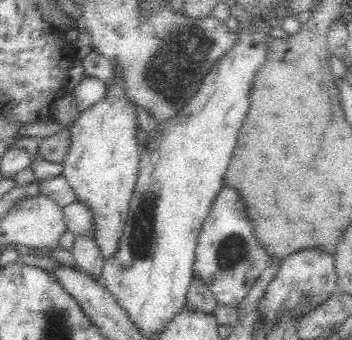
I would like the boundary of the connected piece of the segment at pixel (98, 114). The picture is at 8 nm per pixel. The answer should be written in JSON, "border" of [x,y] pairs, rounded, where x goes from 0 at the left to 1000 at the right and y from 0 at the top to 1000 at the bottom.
{"border":[[[324,221],[324,229],[324,256],[307,256],[310,285],[239,326],[205,365],[205,421],[173,512],[205,547],[219,591],[256,618],[261,694],[298,771],[341,732],[398,462],[386,403],[395,379],[389,315],[352,282],[338,226]]]}

